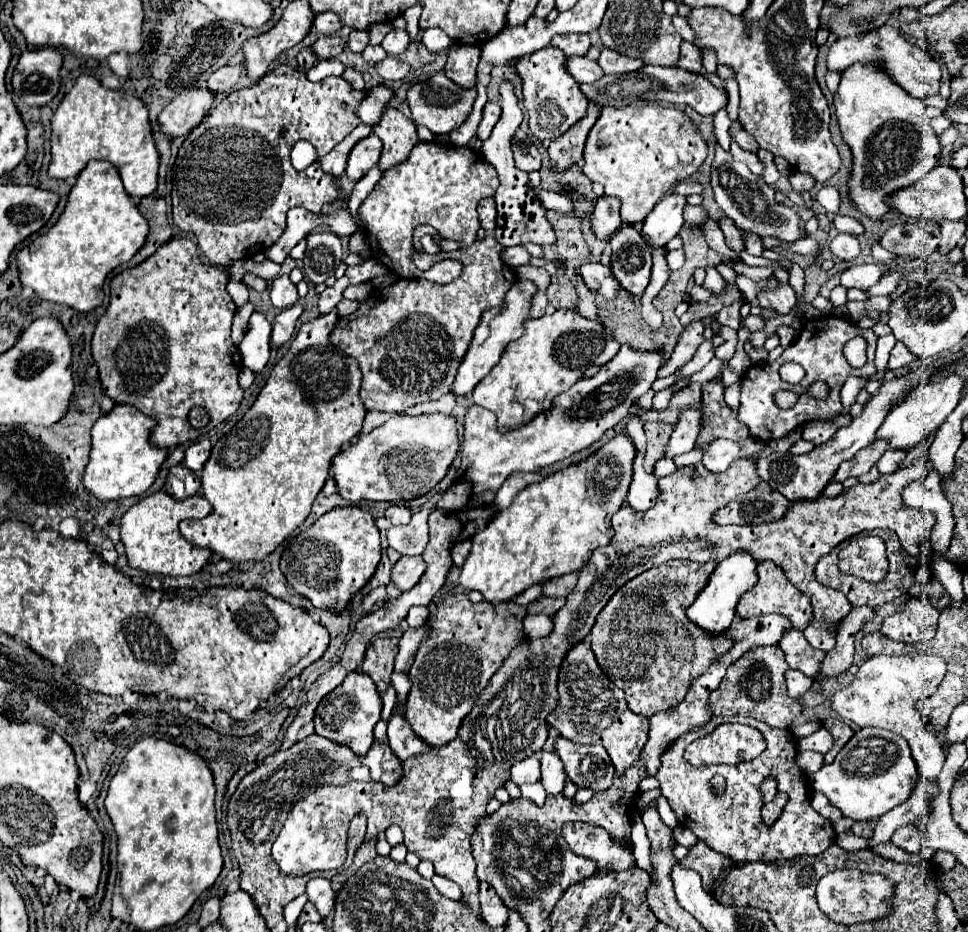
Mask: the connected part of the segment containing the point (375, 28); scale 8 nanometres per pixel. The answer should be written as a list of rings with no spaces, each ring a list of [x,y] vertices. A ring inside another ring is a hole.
[[[373,23],[368,28],[369,45],[380,45],[383,38],[393,29],[392,23]]]

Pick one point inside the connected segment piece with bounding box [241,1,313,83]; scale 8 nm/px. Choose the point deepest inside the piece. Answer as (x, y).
(259, 51)

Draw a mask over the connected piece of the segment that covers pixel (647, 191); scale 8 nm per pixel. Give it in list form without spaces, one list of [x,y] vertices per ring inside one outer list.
[[[638,101],[621,109],[601,109],[585,143],[583,173],[601,183],[605,195],[621,199],[621,219],[625,223],[639,223],[667,191],[695,173],[705,157],[707,145],[683,111],[663,107],[657,101]]]

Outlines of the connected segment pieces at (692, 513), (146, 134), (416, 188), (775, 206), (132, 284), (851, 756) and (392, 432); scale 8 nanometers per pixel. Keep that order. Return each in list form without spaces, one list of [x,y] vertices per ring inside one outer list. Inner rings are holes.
[[[737,459],[731,463],[731,467],[723,473],[711,473],[705,469],[703,463],[695,463],[695,465],[687,465],[677,469],[673,475],[661,477],[659,479],[659,501],[655,503],[655,507],[651,507],[649,511],[645,511],[643,519],[635,519],[635,511],[631,507],[621,507],[621,511],[617,511],[613,515],[613,529],[615,535],[611,539],[611,543],[607,547],[597,547],[589,559],[589,563],[585,563],[585,567],[579,571],[579,581],[575,585],[575,589],[569,593],[567,603],[561,607],[561,611],[557,611],[557,615],[553,615],[555,627],[553,633],[543,637],[543,639],[527,639],[525,643],[521,643],[519,647],[515,647],[509,655],[509,659],[505,659],[505,663],[501,665],[501,669],[491,677],[491,681],[487,683],[485,691],[477,697],[477,703],[473,705],[471,713],[465,717],[465,723],[461,723],[461,731],[457,735],[457,739],[453,739],[453,743],[447,743],[445,747],[439,747],[437,751],[433,751],[433,755],[421,755],[421,757],[413,757],[403,761],[405,767],[405,775],[401,779],[401,783],[397,783],[397,787],[385,787],[383,783],[357,783],[357,781],[349,781],[347,785],[335,787],[335,785],[325,785],[319,787],[315,793],[305,795],[299,803],[293,805],[277,841],[273,843],[273,859],[277,861],[279,869],[285,875],[307,875],[311,871],[325,871],[325,869],[341,869],[345,863],[345,839],[347,839],[347,823],[353,815],[357,813],[365,813],[367,817],[367,833],[365,833],[365,841],[377,839],[379,833],[383,833],[389,825],[399,825],[403,835],[405,835],[405,847],[407,851],[415,853],[419,859],[429,859],[435,865],[435,873],[443,875],[451,881],[455,881],[461,891],[461,903],[465,907],[469,907],[471,911],[479,913],[479,879],[475,875],[475,859],[473,859],[473,849],[471,849],[471,835],[477,829],[477,821],[483,819],[487,815],[487,803],[493,799],[493,793],[497,787],[501,787],[507,779],[509,779],[509,767],[513,765],[513,759],[519,761],[523,757],[529,757],[537,751],[543,749],[545,739],[547,739],[547,723],[545,717],[549,715],[549,711],[553,711],[553,707],[557,707],[557,673],[561,667],[561,659],[565,657],[565,651],[569,651],[569,645],[579,643],[581,639],[585,639],[595,623],[595,617],[599,615],[599,611],[605,607],[605,603],[611,599],[611,595],[621,589],[627,581],[631,581],[633,577],[641,575],[643,571],[657,567],[669,559],[691,559],[691,561],[723,561],[729,555],[733,555],[735,551],[747,551],[755,561],[773,561],[777,565],[781,565],[783,573],[787,575],[787,579],[811,599],[813,605],[813,617],[809,621],[809,625],[805,627],[805,639],[821,651],[831,651],[835,647],[835,633],[829,627],[823,627],[825,623],[839,623],[851,609],[849,599],[845,599],[845,595],[841,595],[839,591],[833,591],[821,583],[817,583],[815,579],[815,565],[817,561],[827,555],[835,545],[839,545],[843,539],[857,535],[861,531],[871,531],[871,529],[893,529],[901,541],[901,545],[907,549],[909,555],[921,555],[921,553],[931,553],[929,547],[929,535],[933,529],[933,513],[929,511],[909,511],[903,503],[901,503],[901,491],[903,487],[913,481],[913,479],[921,479],[925,477],[929,471],[927,459],[917,459],[911,467],[903,467],[897,469],[891,475],[881,475],[875,483],[863,485],[857,483],[851,489],[845,489],[841,495],[829,499],[825,495],[817,497],[815,501],[803,501],[799,505],[795,505],[789,515],[777,523],[769,523],[769,525],[743,525],[743,527],[719,527],[713,521],[713,515],[723,509],[725,505],[729,505],[735,497],[755,489],[761,483],[761,477],[757,473],[755,461],[753,459]]]
[[[83,75],[75,81],[73,89],[61,99],[57,111],[51,117],[51,163],[49,163],[47,173],[53,179],[77,177],[89,159],[103,159],[103,161],[113,163],[121,175],[125,191],[133,199],[147,197],[149,193],[157,189],[159,153],[151,139],[151,127],[149,127],[145,103],[133,95],[127,95],[121,91],[109,91],[95,77]]]
[[[417,143],[411,155],[403,163],[397,163],[389,171],[385,171],[381,181],[375,185],[375,189],[369,193],[369,197],[359,207],[359,219],[363,221],[367,239],[371,243],[371,257],[383,261],[389,269],[393,269],[393,273],[401,275],[401,279],[427,279],[427,281],[443,283],[443,285],[451,283],[453,279],[461,275],[459,261],[441,261],[427,271],[421,271],[413,265],[411,261],[413,231],[417,225],[431,225],[439,233],[443,233],[443,237],[457,241],[461,249],[469,247],[471,243],[477,241],[477,231],[479,231],[477,205],[481,199],[493,197],[497,187],[499,187],[499,177],[495,169],[483,161],[481,155],[465,147],[453,147],[449,143],[447,145],[445,143]]]
[[[717,147],[713,165],[711,165],[711,187],[715,193],[717,205],[723,209],[725,215],[729,215],[735,225],[745,233],[755,233],[759,237],[775,237],[781,241],[797,241],[801,235],[799,227],[799,215],[781,203],[775,201],[775,191],[769,187],[761,177],[753,175],[747,165],[733,161],[731,153]]]
[[[171,239],[143,263],[125,269],[111,279],[111,301],[105,315],[99,319],[91,341],[93,359],[99,367],[99,381],[107,397],[115,403],[135,405],[141,413],[157,421],[149,437],[153,447],[171,449],[195,441],[233,415],[243,401],[243,389],[237,383],[241,355],[231,343],[231,321],[237,307],[227,295],[225,285],[227,273],[203,263],[197,245],[191,239]],[[193,407],[203,407],[211,417],[209,425],[203,429],[193,429],[189,423],[189,411]]]
[[[873,727],[859,729],[831,765],[823,765],[819,771],[809,775],[811,787],[825,793],[829,801],[853,821],[877,819],[895,805],[903,803],[909,797],[917,777],[919,771],[909,743],[891,731]]]
[[[393,415],[387,423],[375,427],[367,435],[359,435],[359,441],[337,453],[331,461],[333,469],[333,479],[339,487],[339,495],[347,501],[391,501],[391,503],[405,503],[415,497],[425,495],[431,487],[435,487],[443,475],[447,473],[449,465],[453,463],[457,449],[459,449],[459,439],[457,439],[457,427],[455,427],[455,417],[451,415]]]

